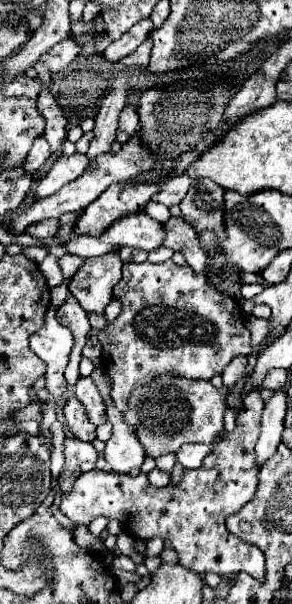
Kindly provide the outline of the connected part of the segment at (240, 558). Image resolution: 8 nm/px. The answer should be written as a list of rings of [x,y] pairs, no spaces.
[[[258,391],[248,393],[244,409],[236,415],[236,429],[228,433],[212,451],[204,457],[200,469],[184,469],[184,477],[174,487],[154,489],[146,475],[120,475],[92,469],[82,473],[72,493],[62,497],[60,511],[78,525],[88,525],[96,517],[116,519],[124,533],[148,541],[162,537],[168,541],[178,557],[180,565],[198,575],[212,571],[220,577],[248,573],[256,581],[264,581],[264,553],[256,545],[248,545],[240,537],[228,533],[224,521],[228,515],[238,513],[256,493],[258,469],[254,465],[254,443],[260,433],[264,401]]]

